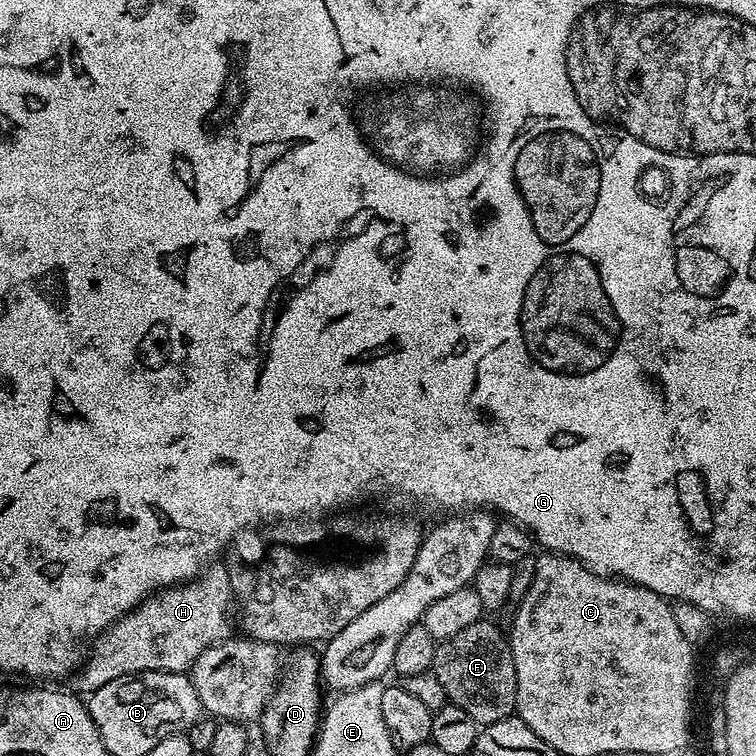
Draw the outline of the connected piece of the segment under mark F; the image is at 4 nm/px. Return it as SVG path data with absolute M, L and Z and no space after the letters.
M481 618L474 621L466 630L454 634L454 638L442 640L437 643L432 673L442 682L442 690L446 690L449 701L454 706L462 706L470 718L474 718L477 726L493 724L502 718L513 715L516 712L516 671L514 670L514 658L509 647L510 640L507 635L500 633L496 624L491 624L491 619Z

